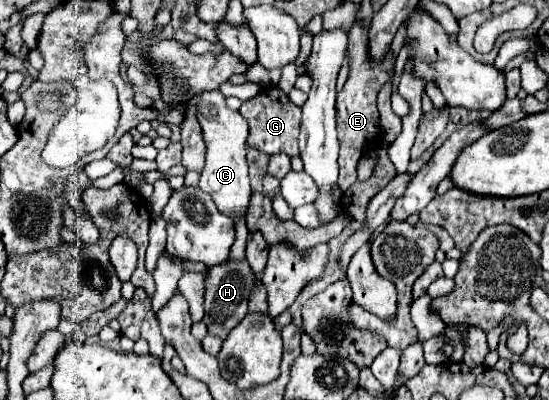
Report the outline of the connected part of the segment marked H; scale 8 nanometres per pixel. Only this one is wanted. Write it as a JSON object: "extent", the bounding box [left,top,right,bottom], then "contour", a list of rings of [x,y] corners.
{"extent":[203,259,255,339],"contour":[[[241,259],[239,263],[235,261],[225,261],[223,265],[215,265],[213,269],[209,269],[207,273],[207,287],[205,287],[205,317],[203,323],[207,325],[209,335],[227,339],[227,335],[231,333],[231,329],[247,315],[247,303],[249,303],[249,295],[255,287],[255,273],[249,267],[247,259]]]}

